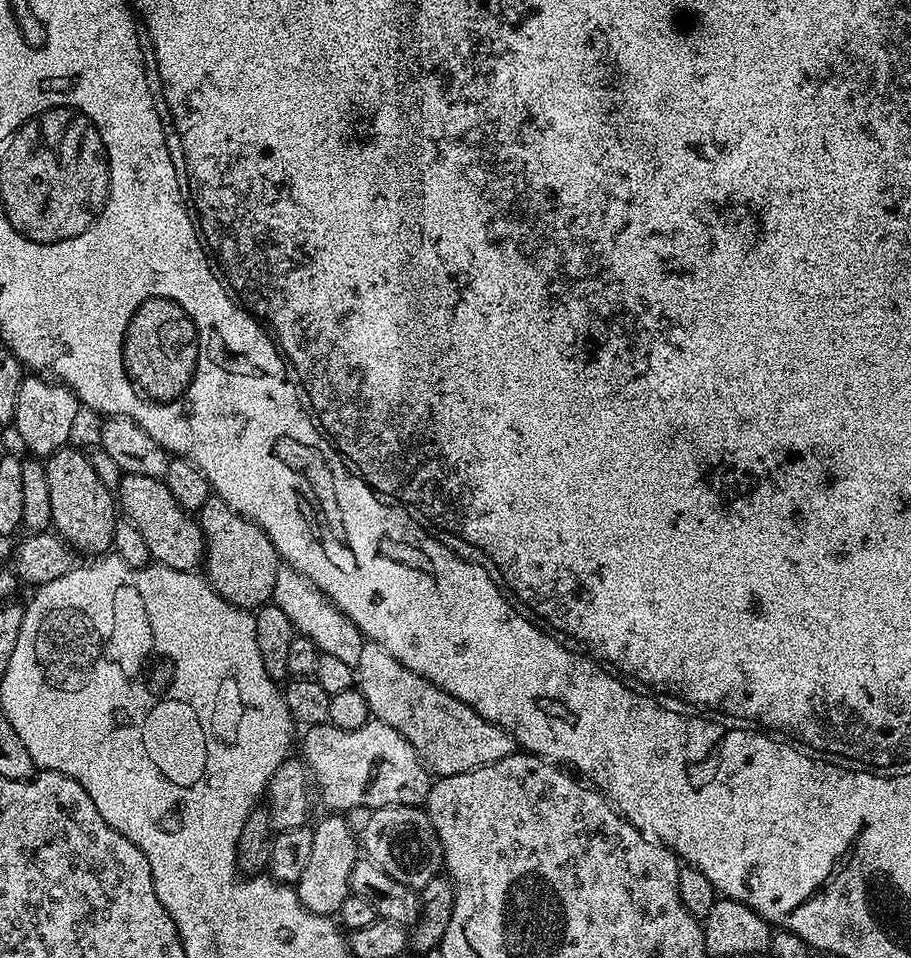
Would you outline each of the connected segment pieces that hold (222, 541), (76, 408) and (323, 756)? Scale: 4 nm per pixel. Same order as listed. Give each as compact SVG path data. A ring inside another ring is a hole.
M215 494L200 508L198 519L204 535L202 572L212 589L239 608L264 607L272 599L275 579L282 567L274 542L254 521L226 506L221 496Z
M40 374L25 375L18 390L18 406L14 406L12 424L20 440L36 458L47 458L65 447L72 436L72 423L82 413L82 405L70 389L52 378Z
M372 718L358 730L338 730L338 726L327 723L313 724L305 732L304 741L298 744L299 755L314 781L319 803L321 800L333 813L343 814L354 806L420 806L427 801L433 786L430 773L414 746L398 730Z

